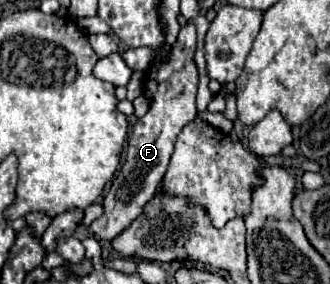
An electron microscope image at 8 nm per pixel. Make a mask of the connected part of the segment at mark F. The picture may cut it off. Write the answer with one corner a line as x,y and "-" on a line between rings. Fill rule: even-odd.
188,21
182,27
166,61
152,65
152,69
146,73
144,95
150,101
150,111
142,119
138,119
138,123
134,125
132,135
128,139
126,161
102,201
104,213
88,227
88,235
96,237
100,241
102,239
112,241
136,217
142,215
142,207
146,205
146,201
152,199
154,191
162,183
162,177
166,175
178,133
198,113
196,103
194,103
196,89
198,89
198,69
194,63
194,51
196,51
196,27
192,21

